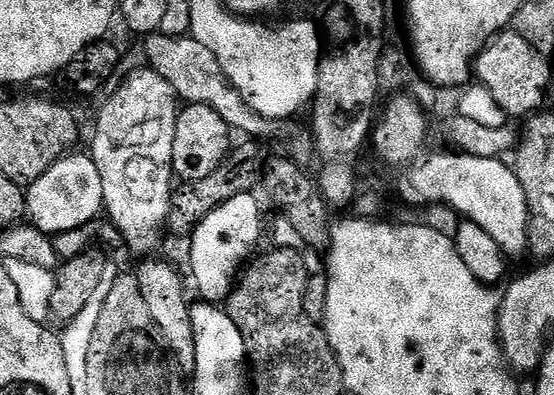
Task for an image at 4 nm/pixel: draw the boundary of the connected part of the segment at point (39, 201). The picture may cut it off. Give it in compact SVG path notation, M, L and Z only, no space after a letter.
M71 152L63 156L37 182L28 187L27 216L35 227L46 232L75 229L94 221L102 213L104 190L101 174L90 155L77 153Z

